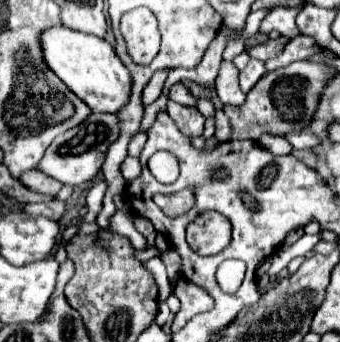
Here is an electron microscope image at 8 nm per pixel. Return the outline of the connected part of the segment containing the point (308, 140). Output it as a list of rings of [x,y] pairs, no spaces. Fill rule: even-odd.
[[[291,132],[288,136],[284,136],[294,149],[303,150],[303,149],[314,149],[320,145],[320,140],[306,132]]]

